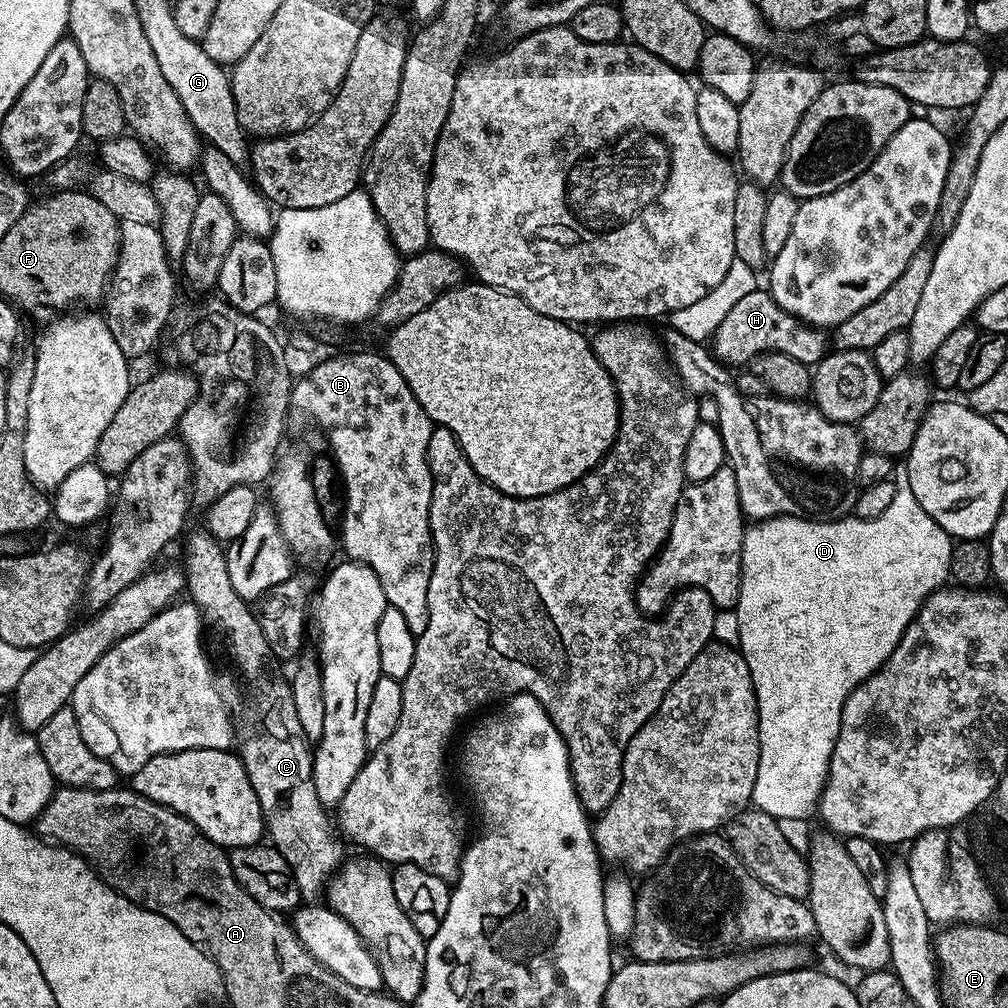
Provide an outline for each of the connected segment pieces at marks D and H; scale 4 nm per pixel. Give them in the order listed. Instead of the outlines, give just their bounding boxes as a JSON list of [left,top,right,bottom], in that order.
[[734,470,954,820],[714,290,830,366]]

